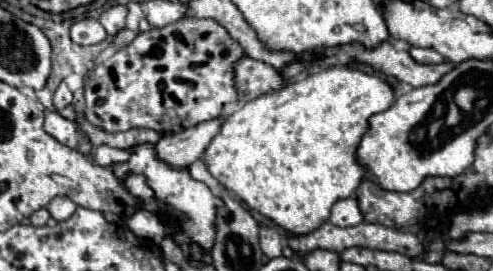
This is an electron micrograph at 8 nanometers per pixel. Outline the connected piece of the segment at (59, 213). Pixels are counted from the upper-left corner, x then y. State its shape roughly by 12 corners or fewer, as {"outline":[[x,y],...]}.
{"outline":[[55,197],[47,211],[55,221],[65,221],[77,205],[69,197]]}

